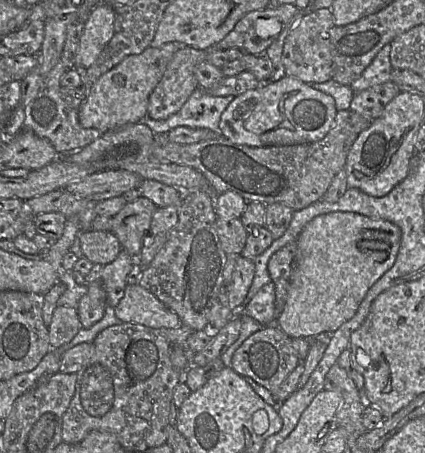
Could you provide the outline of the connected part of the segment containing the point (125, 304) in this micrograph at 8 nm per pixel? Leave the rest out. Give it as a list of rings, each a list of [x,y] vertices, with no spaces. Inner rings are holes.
[[[127,284],[123,298],[114,309],[116,316],[126,323],[151,328],[176,328],[182,324],[174,311],[139,284]]]

